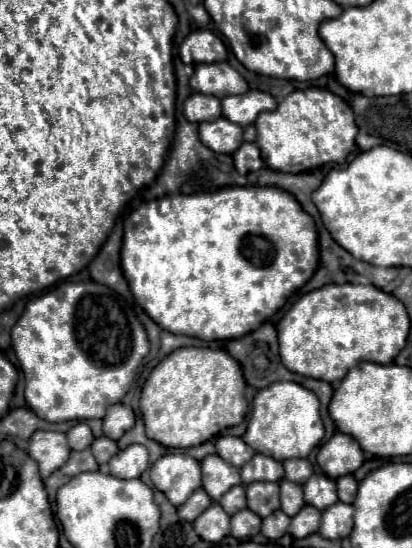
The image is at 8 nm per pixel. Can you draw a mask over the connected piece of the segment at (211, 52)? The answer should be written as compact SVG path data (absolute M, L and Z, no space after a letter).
M199 29L184 39L179 56L185 64L217 63L227 59L227 49L217 35L207 29Z

